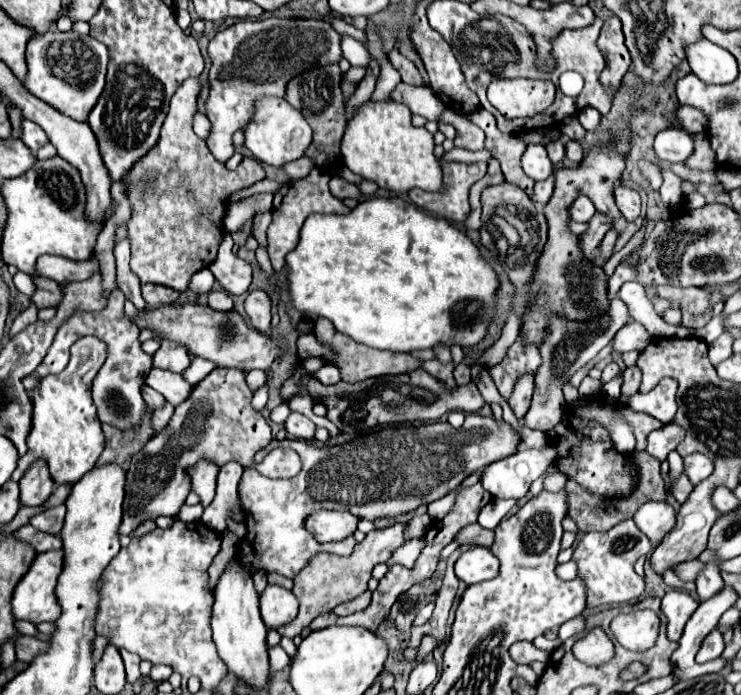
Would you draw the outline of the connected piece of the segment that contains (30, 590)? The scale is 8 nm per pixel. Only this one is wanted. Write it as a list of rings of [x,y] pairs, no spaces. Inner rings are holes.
[[[49,550],[49,552],[41,552],[35,556],[35,560],[31,562],[27,574],[19,580],[19,584],[15,586],[13,592],[13,616],[17,620],[29,620],[33,624],[37,622],[53,622],[59,616],[59,604],[55,598],[55,584],[57,584],[57,576],[61,574],[61,566],[63,564],[63,550]]]

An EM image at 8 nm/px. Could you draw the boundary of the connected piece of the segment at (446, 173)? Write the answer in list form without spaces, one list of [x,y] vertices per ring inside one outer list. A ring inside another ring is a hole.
[[[451,162],[443,166],[443,192],[425,192],[413,188],[409,198],[415,206],[435,212],[451,222],[463,222],[469,216],[469,188],[473,182],[483,178],[487,172],[487,164],[459,164]],[[441,206],[441,210],[433,208]]]

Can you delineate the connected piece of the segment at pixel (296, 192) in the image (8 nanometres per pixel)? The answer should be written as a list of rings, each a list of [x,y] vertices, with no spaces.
[[[311,174],[309,178],[293,180],[293,182],[281,186],[281,190],[277,192],[277,196],[273,200],[273,222],[267,230],[267,254],[269,254],[271,264],[277,272],[285,266],[285,256],[297,246],[299,230],[301,230],[305,218],[313,212],[345,214],[345,212],[349,212],[349,208],[345,208],[341,200],[331,196],[331,192],[327,188],[327,180],[323,180],[323,176],[319,176],[319,174]]]

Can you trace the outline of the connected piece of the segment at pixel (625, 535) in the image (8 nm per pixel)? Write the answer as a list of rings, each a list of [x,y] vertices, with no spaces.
[[[623,520],[607,532],[589,532],[583,536],[579,546],[575,548],[573,560],[579,564],[579,576],[587,580],[587,604],[619,604],[631,602],[643,594],[645,580],[635,574],[633,564],[637,558],[649,554],[651,542],[633,542],[633,520]]]

